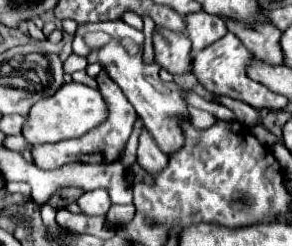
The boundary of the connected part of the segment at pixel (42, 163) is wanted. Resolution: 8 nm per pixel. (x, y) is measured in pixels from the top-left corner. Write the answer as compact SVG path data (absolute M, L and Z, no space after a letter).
M104 68L96 76L96 82L98 82L98 88L102 88L102 94L104 94L106 102L110 104L108 120L102 126L98 126L98 130L90 130L90 134L84 134L82 138L74 138L74 140L66 140L66 142L54 142L54 144L42 144L42 146L32 146L34 164L40 170L58 170L58 168L66 166L68 162L112 164L112 162L116 162L120 152L126 150L126 142L130 138L132 124L136 120L136 112L134 112L132 104L128 102L128 98L124 96L124 92L120 90L120 86L116 86L116 82L108 76L108 72Z

